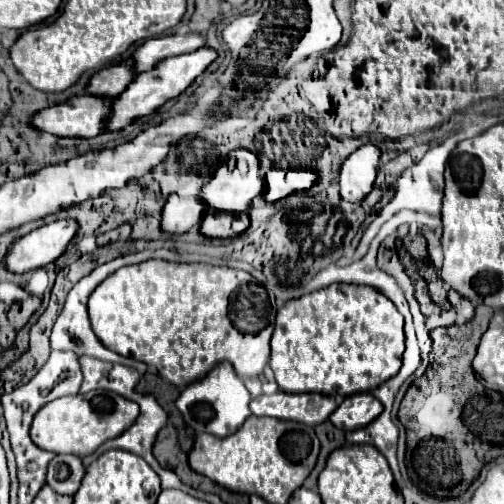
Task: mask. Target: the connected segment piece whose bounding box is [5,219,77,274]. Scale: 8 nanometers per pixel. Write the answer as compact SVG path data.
M53 221L13 243L11 253L5 255L5 265L13 273L24 273L41 269L53 263L65 251L67 243L77 233L77 221Z

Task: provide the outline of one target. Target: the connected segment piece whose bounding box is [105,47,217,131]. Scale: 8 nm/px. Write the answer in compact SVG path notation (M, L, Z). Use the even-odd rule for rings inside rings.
M201 47L195 53L185 53L185 55L175 55L175 57L167 57L165 61L161 61L155 69L151 71L143 71L135 77L135 81L129 85L129 89L125 89L125 93L121 93L117 97L117 105L113 105L113 117L109 119L109 125L105 131L119 131L123 127L127 127L133 119L137 119L141 113L143 115L151 115L155 113L165 101L181 95L213 61L217 59L217 51L211 47Z

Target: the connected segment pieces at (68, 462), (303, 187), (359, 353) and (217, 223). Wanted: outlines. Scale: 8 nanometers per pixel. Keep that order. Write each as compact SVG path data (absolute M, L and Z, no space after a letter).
M55 455L49 463L47 485L61 495L75 495L81 479L85 475L85 467L77 455Z
M271 169L265 175L265 193L263 199L273 203L279 201L291 193L297 191L307 191L313 183L317 181L317 175L311 171L301 171L301 169Z
M331 285L299 299L291 299L277 311L269 367L275 373L279 389L285 393L325 393L347 397L371 391L397 375L401 369L403 349L403 317L393 301L389 301L379 289L373 287Z
M209 209L201 219L201 235L205 237L237 237L249 227L249 217L239 213L217 213Z

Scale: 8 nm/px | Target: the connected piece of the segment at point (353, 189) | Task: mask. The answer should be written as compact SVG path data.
M361 145L347 157L339 175L339 193L343 201L361 201L371 193L379 155L381 151L375 145Z

